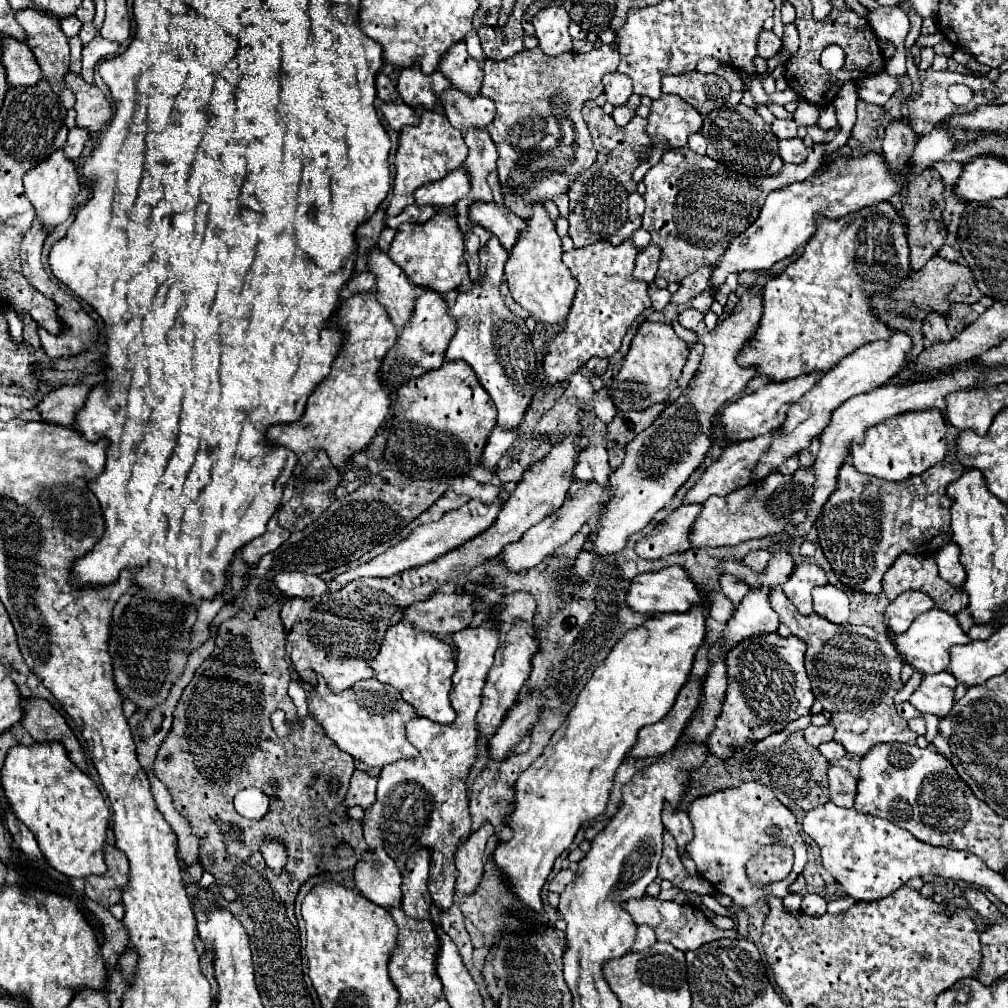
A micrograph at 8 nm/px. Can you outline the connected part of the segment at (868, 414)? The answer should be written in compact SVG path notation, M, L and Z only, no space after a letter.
M969 362L969 364L963 364L963 366L955 368L955 370L951 370L951 374L947 374L943 378L935 378L935 380L927 380L927 382L915 382L915 384L903 384L903 386L883 384L883 386L867 392L867 394L849 398L843 406L839 406L839 410L835 410L835 414L831 416L831 422L827 424L827 428L819 436L821 446L819 446L819 452L815 454L815 462L813 462L813 472L815 472L817 480L813 484L811 502L807 504L807 518L793 526L793 532L789 534L789 540L795 540L799 536L807 536L807 532L811 530L821 506L827 502L831 492L837 488L839 468L847 462L851 446L863 442L863 434L865 434L867 426L875 426L875 424L883 422L889 416L897 416L897 414L903 414L903 412L909 412L909 410L937 408L937 410L943 412L943 402L945 402L945 396L949 392L969 388L975 382L979 382L981 376L983 376L983 372L979 372L975 368L975 362Z

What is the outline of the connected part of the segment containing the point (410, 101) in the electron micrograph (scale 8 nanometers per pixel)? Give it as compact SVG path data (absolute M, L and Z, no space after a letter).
M417 64L401 70L401 76L397 80L401 100L407 106L423 106L425 110L435 108L441 92L449 86L451 82L447 82L447 78L439 70L435 70L433 74L423 74Z

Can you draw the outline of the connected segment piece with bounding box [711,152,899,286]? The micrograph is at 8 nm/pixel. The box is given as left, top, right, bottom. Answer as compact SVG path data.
M873 152L863 158L837 158L825 164L817 176L775 190L767 196L759 218L731 242L721 262L713 270L711 286L721 286L731 272L739 274L745 270L769 270L775 262L789 258L815 234L817 216L843 218L865 206L891 200L895 196L895 190L899 190L899 182L895 182L895 178L887 174L883 156Z

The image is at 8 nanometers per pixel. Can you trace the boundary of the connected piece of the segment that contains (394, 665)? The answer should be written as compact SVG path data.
M397 622L385 632L379 654L369 662L369 666L375 670L375 678L397 688L401 698L411 704L419 716L439 724L451 724L455 720L455 712L449 702L451 674L455 672L451 646L443 644L431 634L411 630L411 626Z

